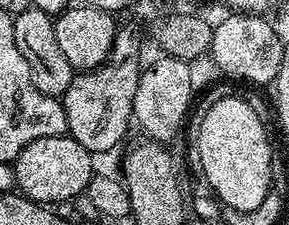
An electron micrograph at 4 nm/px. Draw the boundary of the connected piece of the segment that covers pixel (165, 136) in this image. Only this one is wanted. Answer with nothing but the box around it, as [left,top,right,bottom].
[132,56,193,143]

